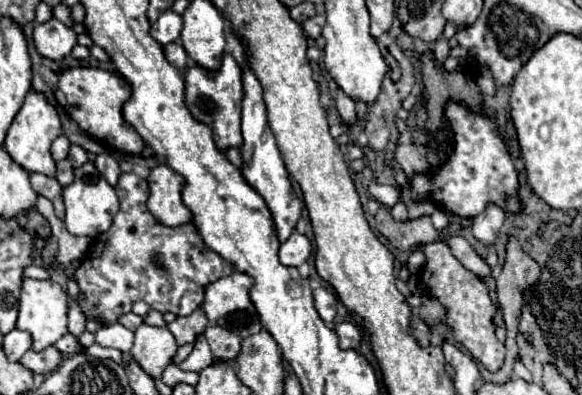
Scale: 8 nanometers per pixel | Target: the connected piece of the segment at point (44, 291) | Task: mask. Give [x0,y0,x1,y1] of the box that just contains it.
[17,278,69,352]

